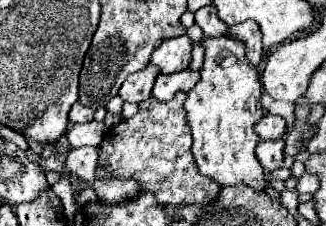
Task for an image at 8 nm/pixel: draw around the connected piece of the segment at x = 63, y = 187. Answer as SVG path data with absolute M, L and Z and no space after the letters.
M61 175L61 179L51 187L51 191L55 191L57 197L61 197L63 205L77 205L73 201L73 191L71 191L71 185L69 185L69 179L65 175Z

